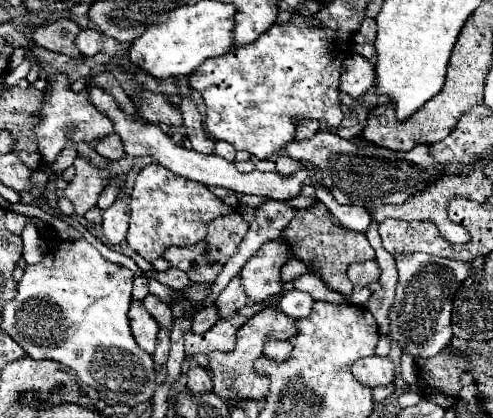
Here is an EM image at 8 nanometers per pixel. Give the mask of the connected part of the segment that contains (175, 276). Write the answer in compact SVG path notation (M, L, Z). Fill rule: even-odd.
M166 269L166 271L145 272L147 278L157 279L162 285L172 285L178 291L186 291L190 289L192 281L188 279L186 273L182 273L180 269Z

